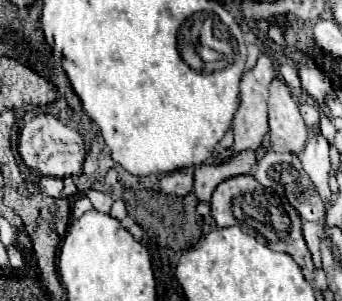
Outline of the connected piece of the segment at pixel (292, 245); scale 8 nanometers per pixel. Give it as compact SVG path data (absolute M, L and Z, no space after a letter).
M235 175L217 185L211 197L211 215L219 227L241 227L243 233L257 237L273 251L289 253L303 269L307 281L313 283L313 261L301 233L301 217L285 197L265 189L253 175Z

